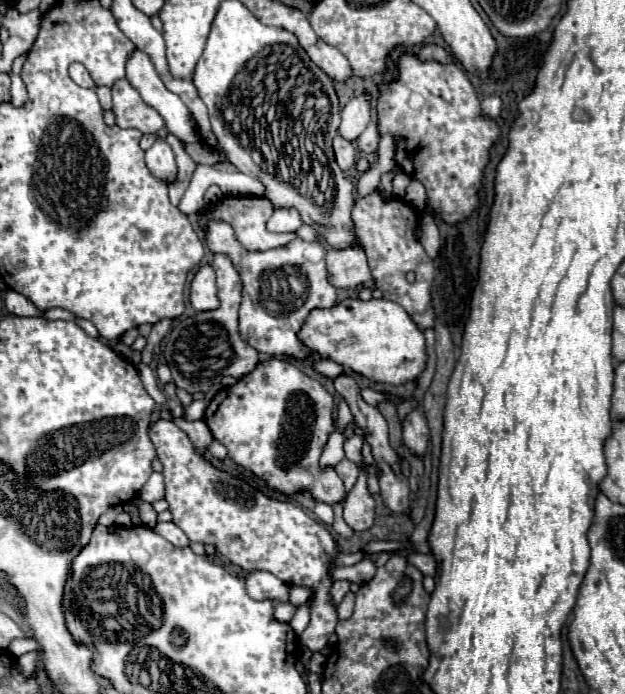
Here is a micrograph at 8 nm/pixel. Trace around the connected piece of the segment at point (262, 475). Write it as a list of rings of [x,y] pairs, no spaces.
[[[267,359],[235,385],[223,387],[205,411],[213,437],[227,447],[229,457],[287,497],[309,493],[315,501],[335,505],[345,499],[341,477],[333,467],[319,467],[321,451],[335,431],[333,397],[315,379],[285,359]]]

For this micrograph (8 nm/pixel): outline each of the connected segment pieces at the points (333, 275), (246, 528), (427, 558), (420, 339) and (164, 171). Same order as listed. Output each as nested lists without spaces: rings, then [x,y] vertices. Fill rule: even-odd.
[[[353,245],[343,251],[327,251],[327,279],[333,287],[357,287],[371,281],[371,271],[367,265],[365,251]],[[361,261],[361,263],[359,263]]]
[[[157,419],[147,431],[157,449],[157,457],[163,463],[167,487],[165,499],[169,501],[173,523],[185,531],[189,541],[215,545],[223,557],[243,571],[269,571],[289,585],[305,585],[313,589],[311,621],[301,633],[301,643],[313,653],[309,671],[321,673],[325,663],[321,649],[327,645],[329,635],[335,633],[339,621],[337,609],[329,601],[331,561],[339,553],[331,533],[291,501],[265,497],[245,481],[215,469],[193,449],[189,437],[173,421]]]
[[[409,553],[407,555],[407,559],[423,573],[423,575],[431,575],[431,577],[435,577],[435,573],[437,573],[437,563],[435,563],[435,557],[429,553],[429,555],[423,555],[423,553]]]
[[[345,299],[335,309],[315,309],[299,337],[321,357],[351,367],[355,373],[379,383],[401,385],[415,381],[427,365],[423,331],[401,305],[385,299]]]
[[[157,139],[151,149],[145,153],[145,163],[147,169],[157,177],[163,179],[165,183],[173,183],[177,179],[177,165],[175,165],[175,155],[171,147],[165,143],[165,139]]]

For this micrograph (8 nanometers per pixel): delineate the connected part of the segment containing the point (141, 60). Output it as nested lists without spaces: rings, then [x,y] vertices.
[[[139,49],[133,51],[133,55],[131,55],[129,61],[127,61],[127,81],[139,91],[141,99],[143,99],[149,107],[153,107],[153,109],[163,117],[167,133],[175,135],[181,143],[197,143],[197,141],[199,141],[199,133],[197,133],[195,121],[193,121],[193,117],[191,117],[191,111],[189,111],[187,105],[181,101],[179,95],[171,93],[171,91],[163,85],[163,81],[161,81],[161,77],[157,75],[157,71],[155,71],[151,59],[149,59],[143,51],[139,51]]]

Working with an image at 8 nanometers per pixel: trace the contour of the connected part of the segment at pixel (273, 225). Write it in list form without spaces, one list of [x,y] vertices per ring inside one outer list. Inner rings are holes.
[[[279,209],[267,221],[267,229],[271,233],[297,231],[301,225],[303,225],[303,221],[299,221],[299,211],[297,209]]]

